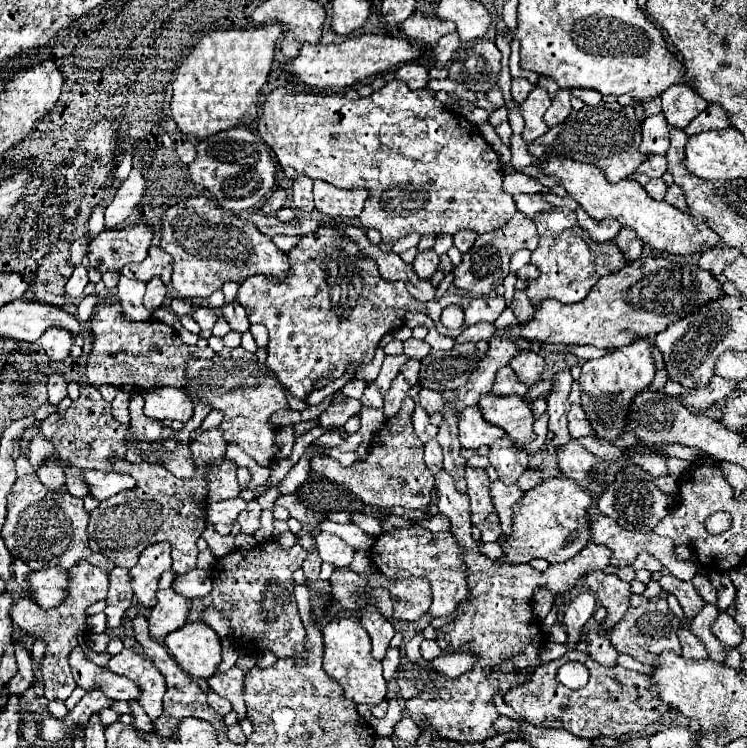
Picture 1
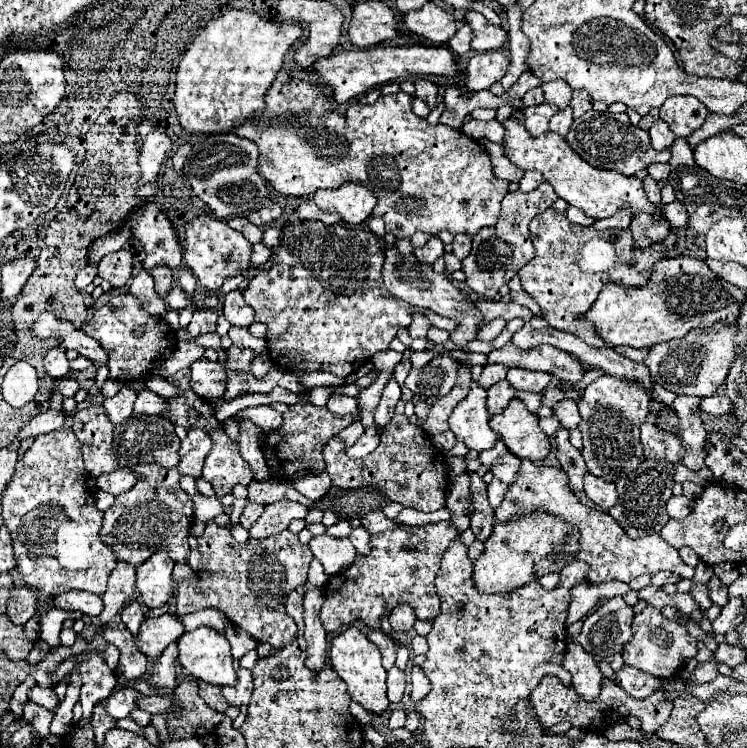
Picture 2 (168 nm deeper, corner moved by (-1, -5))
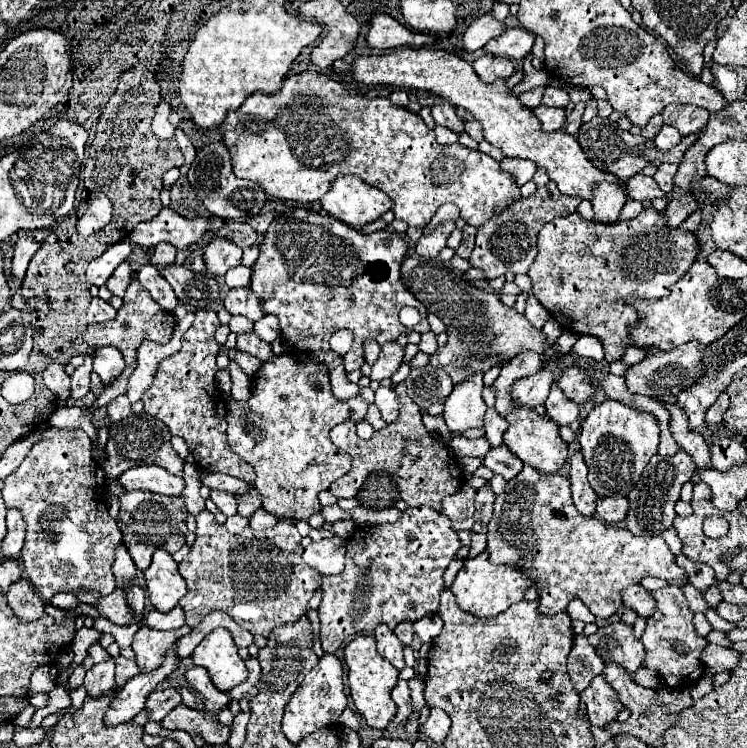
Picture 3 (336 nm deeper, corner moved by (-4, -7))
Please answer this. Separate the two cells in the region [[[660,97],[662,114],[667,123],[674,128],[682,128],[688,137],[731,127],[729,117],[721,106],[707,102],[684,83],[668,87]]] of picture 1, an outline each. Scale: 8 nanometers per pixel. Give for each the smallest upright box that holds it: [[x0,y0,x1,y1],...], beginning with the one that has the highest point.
[[660,83,709,128],[682,103,731,137]]

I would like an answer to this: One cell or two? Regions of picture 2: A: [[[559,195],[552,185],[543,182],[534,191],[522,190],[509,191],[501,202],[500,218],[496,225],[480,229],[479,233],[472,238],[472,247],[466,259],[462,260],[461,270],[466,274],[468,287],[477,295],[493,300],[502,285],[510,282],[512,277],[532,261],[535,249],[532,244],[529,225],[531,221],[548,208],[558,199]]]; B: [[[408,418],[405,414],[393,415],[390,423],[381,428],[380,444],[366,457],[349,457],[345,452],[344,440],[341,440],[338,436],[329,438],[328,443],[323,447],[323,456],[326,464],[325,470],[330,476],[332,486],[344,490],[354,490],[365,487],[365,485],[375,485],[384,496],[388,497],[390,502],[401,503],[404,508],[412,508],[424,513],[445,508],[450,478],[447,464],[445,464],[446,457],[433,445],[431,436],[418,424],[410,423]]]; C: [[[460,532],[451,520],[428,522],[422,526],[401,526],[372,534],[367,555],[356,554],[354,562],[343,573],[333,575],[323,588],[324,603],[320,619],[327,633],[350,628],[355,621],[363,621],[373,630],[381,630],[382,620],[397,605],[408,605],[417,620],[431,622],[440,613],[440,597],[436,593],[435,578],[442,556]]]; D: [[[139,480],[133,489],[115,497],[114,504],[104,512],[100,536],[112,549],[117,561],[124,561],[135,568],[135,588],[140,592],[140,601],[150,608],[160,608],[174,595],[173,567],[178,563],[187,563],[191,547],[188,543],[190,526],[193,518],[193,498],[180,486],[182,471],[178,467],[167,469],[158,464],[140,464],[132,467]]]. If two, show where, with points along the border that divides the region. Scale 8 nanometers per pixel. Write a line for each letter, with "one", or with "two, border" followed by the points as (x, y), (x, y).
A: one
B: one
C: one
D: two, border (175, 563), (161, 549), (134, 567)

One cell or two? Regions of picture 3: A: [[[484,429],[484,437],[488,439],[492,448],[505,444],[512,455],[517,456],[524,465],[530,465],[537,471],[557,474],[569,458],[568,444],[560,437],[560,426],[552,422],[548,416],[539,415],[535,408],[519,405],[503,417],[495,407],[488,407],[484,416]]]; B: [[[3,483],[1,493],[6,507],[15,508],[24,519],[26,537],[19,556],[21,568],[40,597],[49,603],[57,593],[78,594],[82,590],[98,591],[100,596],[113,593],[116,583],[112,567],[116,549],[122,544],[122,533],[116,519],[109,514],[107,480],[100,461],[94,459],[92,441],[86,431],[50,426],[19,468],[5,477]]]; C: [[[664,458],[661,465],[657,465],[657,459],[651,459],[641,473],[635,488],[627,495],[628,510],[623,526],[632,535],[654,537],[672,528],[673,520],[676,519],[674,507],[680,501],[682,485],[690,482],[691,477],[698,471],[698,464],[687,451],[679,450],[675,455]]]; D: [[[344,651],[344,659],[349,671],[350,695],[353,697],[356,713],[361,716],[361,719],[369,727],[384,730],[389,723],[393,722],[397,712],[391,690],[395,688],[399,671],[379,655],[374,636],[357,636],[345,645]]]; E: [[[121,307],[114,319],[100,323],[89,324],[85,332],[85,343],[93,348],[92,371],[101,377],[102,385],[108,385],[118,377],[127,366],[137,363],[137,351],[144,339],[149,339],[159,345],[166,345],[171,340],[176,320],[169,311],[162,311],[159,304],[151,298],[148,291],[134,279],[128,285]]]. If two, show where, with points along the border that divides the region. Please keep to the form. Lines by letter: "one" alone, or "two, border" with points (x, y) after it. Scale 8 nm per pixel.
A: two, border (505, 417), (507, 426), (502, 433), (504, 443)
B: one
C: one
D: one
E: two, border (93, 349), (105, 345), (114, 346), (126, 364)

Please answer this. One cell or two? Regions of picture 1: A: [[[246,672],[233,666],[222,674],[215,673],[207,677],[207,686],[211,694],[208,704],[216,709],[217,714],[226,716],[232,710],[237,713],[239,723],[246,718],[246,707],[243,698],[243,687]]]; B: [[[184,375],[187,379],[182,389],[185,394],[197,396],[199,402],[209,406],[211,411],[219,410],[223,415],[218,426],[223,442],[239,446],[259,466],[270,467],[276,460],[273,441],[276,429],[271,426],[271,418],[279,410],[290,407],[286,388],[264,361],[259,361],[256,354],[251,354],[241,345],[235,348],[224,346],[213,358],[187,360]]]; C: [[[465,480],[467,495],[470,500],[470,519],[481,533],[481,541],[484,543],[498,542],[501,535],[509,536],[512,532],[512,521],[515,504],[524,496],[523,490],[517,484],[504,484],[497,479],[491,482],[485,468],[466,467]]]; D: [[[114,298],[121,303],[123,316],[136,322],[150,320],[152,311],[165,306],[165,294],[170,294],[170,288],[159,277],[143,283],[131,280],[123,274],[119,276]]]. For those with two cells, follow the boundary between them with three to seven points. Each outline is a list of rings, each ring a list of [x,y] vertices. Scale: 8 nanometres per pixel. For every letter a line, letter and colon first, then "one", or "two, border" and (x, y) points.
A: two, border (211, 694), (218, 694), (225, 698), (230, 703), (232, 709)
B: one
C: two, border (491, 482), (489, 492), (495, 513), (498, 516), (501, 531), (504, 534)
D: two, border (146, 283), (142, 302), (151, 311)

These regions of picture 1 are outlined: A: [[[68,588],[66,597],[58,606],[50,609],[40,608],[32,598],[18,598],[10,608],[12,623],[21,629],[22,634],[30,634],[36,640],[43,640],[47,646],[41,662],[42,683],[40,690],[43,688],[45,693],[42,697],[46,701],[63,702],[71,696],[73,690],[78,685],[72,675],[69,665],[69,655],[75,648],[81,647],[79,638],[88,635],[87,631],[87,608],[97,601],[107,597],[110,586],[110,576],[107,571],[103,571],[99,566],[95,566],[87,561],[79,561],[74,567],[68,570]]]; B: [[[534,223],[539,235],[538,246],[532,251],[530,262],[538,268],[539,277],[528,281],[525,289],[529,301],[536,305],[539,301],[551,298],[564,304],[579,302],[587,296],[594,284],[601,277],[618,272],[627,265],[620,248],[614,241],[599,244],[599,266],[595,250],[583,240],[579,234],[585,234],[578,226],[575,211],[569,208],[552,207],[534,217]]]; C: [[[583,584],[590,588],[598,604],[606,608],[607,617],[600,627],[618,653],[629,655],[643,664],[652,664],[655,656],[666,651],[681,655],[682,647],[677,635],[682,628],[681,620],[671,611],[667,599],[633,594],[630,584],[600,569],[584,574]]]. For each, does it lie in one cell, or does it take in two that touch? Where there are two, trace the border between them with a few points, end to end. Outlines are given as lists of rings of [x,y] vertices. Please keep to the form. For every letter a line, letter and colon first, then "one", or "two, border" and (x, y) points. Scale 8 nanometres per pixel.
A: one
B: one
C: two, border (632, 593), (629, 596), (629, 604), (621, 618), (605, 632)

